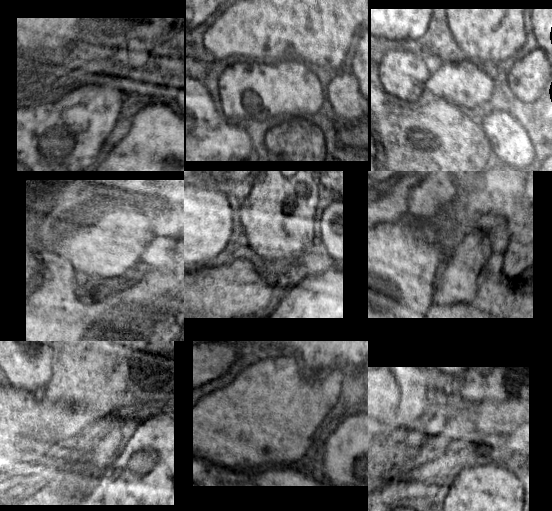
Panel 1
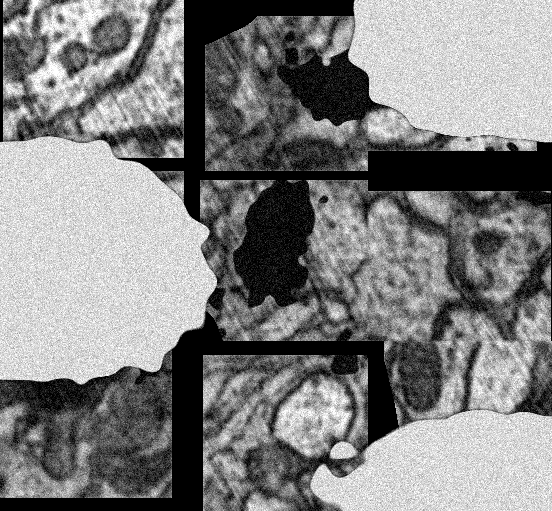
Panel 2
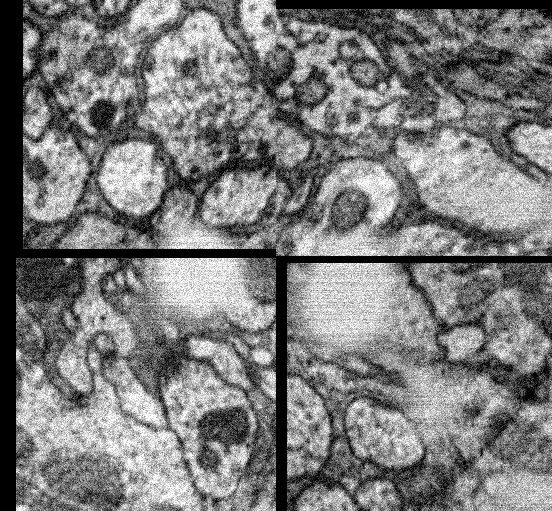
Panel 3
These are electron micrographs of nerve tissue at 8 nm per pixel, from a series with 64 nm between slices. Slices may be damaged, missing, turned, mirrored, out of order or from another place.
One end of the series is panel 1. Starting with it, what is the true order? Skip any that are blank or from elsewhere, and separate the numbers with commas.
1, 3, 2

